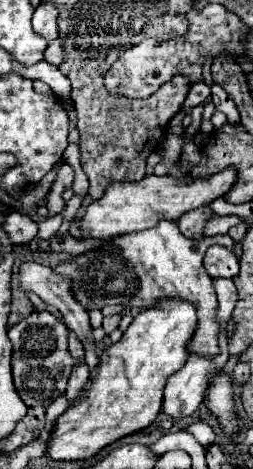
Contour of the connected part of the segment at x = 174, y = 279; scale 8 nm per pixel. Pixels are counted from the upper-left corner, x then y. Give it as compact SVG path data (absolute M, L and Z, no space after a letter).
M160 220L154 228L116 236L104 240L96 250L78 254L66 262L56 264L52 270L70 278L70 290L86 310L102 310L108 304L122 304L126 308L148 308L160 298L184 298L196 306L198 330L188 344L190 352L218 354L218 324L216 324L216 294L212 290L212 278L202 266L208 246L219 244L234 252L234 241L228 235L204 237L192 240L180 234L174 220Z

